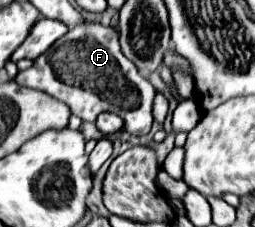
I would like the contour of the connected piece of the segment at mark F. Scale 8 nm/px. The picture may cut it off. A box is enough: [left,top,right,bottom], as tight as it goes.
[16,22,154,136]

